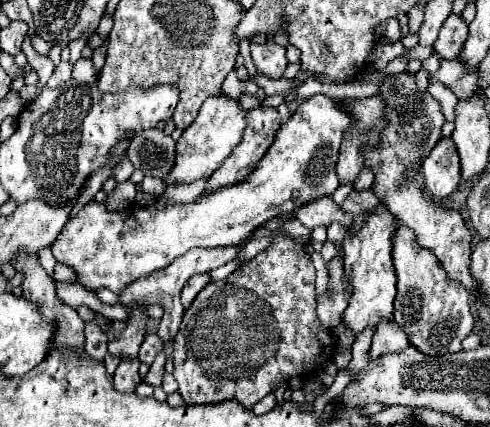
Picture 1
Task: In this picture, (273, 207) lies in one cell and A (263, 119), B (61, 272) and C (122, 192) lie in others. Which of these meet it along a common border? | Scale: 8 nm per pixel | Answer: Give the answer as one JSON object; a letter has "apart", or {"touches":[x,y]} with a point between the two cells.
{"A":{"touches":[251,171]},"B":{"touches":[70,267]},"C":{"touches":[117,210]}}

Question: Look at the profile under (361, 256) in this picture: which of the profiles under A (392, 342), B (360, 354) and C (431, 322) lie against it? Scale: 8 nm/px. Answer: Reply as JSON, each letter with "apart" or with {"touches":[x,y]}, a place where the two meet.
{"A":{"touches":[382,320]},"B":{"touches":[365,328]},"C":{"touches":[395,271]}}

